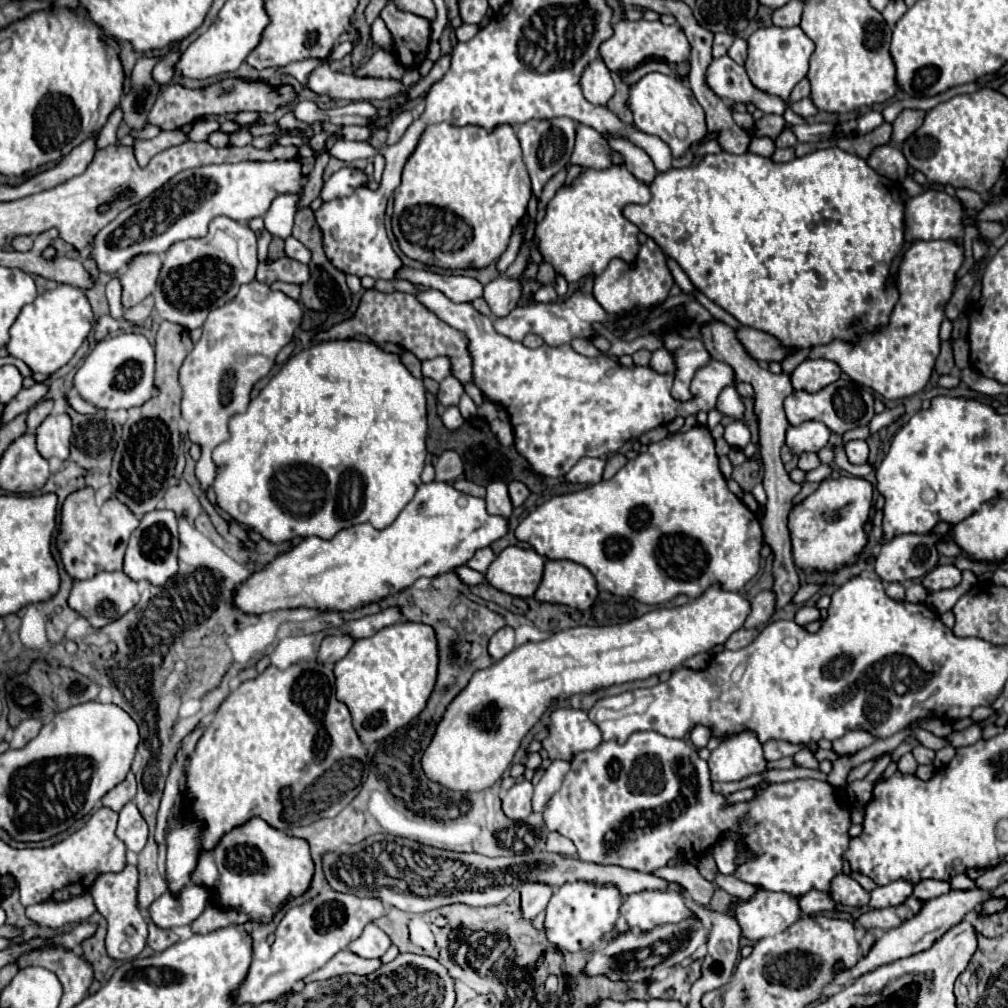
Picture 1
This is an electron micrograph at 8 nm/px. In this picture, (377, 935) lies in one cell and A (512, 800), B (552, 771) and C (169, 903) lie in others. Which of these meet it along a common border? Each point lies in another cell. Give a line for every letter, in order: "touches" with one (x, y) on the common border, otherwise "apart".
A: apart
B: apart
C: apart

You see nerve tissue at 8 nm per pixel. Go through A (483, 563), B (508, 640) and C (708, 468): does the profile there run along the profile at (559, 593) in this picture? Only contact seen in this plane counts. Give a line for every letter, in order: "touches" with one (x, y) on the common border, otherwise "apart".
A: apart
B: apart
C: touches (582, 566)

